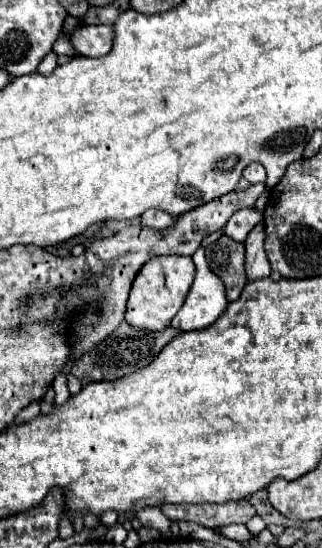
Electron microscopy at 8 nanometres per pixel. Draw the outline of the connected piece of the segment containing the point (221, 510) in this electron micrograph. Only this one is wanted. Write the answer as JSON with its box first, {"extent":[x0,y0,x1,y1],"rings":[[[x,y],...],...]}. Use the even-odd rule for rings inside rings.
{"extent":[161,500,255,528],"rings":[[[233,500],[225,504],[165,504],[161,512],[169,520],[197,522],[205,528],[219,528],[229,524],[247,524],[255,516],[253,506],[247,500]]]}

